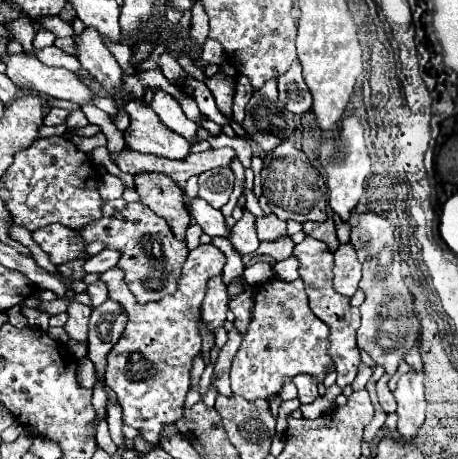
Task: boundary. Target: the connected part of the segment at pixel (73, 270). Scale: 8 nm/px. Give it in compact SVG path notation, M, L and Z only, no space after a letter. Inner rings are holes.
M76 259L70 261L70 263L62 263L62 265L56 265L60 273L68 275L72 279L72 291L74 293L80 293L80 291L86 291L87 285L84 285L84 270L82 269L84 264L83 259Z

